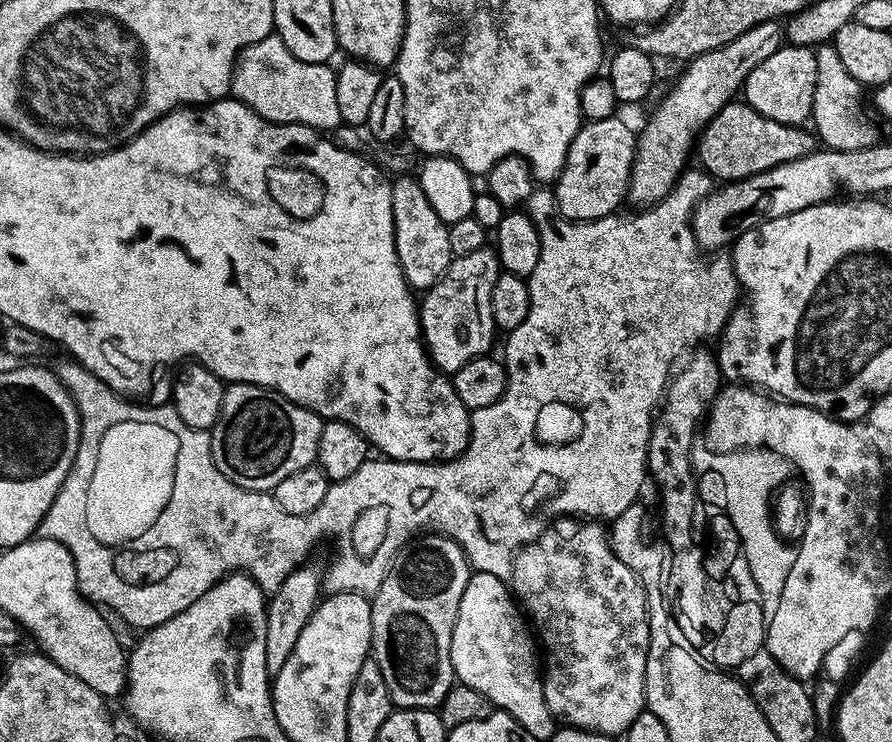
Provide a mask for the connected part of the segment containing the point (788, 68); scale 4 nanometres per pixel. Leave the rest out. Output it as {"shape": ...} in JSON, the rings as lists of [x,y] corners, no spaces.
{"shape":[[[798,44],[782,46],[770,54],[766,62],[758,62],[758,66],[750,70],[742,89],[743,103],[766,118],[774,118],[774,122],[807,125],[814,106],[815,69],[816,53],[811,47]]]}

